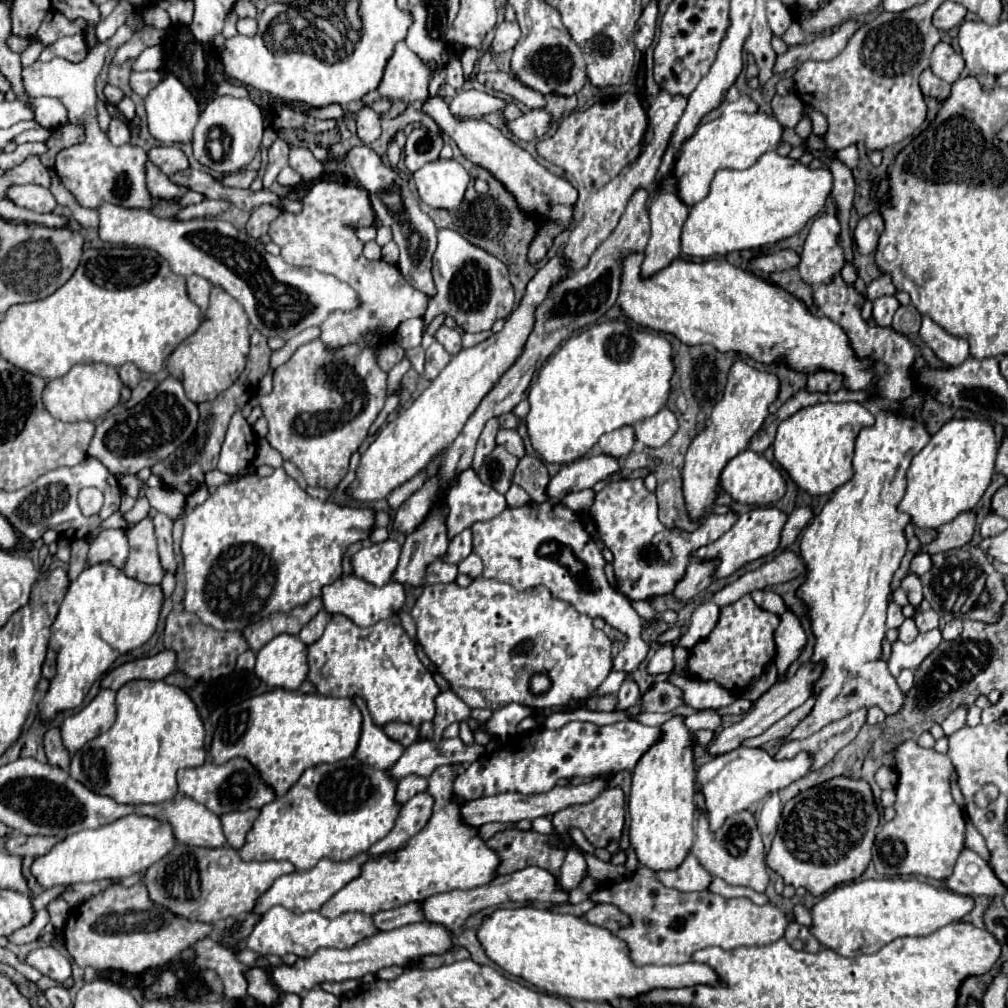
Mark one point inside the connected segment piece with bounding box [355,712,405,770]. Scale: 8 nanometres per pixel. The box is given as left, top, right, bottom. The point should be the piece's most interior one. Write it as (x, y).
(376, 749)

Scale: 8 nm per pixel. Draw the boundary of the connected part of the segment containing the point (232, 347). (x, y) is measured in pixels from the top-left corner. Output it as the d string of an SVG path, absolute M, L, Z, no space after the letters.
M215 286L211 290L211 302L205 314L205 322L193 336L189 336L181 346L178 346L171 356L173 354L179 356L180 381L189 400L193 400L195 404L215 400L239 378L247 364L249 318L245 316L241 304L237 304L237 300L233 300L233 296L229 296L223 288Z

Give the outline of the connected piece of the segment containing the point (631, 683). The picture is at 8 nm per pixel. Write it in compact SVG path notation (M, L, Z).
M627 678L621 684L621 690L617 692L617 710L625 710L629 706L635 706L639 702L639 684L633 678Z

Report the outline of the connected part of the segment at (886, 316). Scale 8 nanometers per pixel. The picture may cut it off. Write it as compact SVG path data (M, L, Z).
M881 296L873 302L873 320L879 326L891 326L891 318L895 310L899 308L899 302L895 296Z

